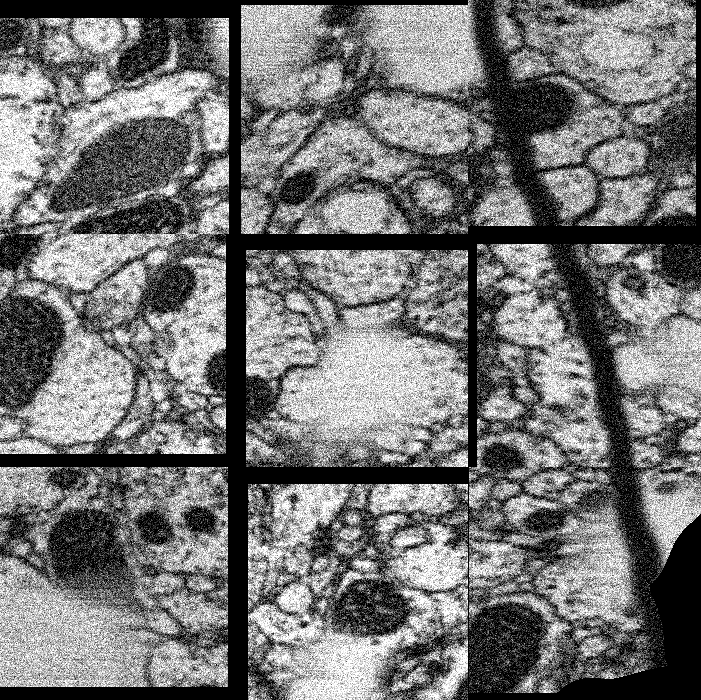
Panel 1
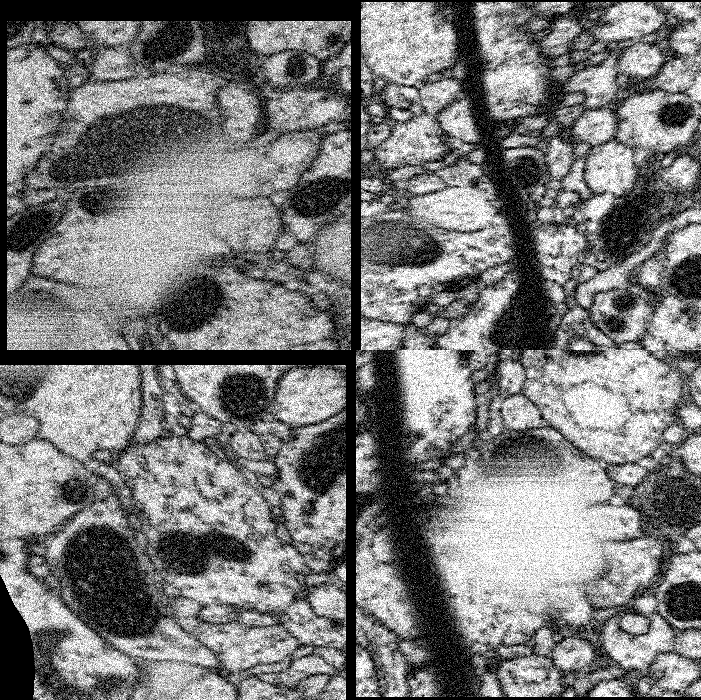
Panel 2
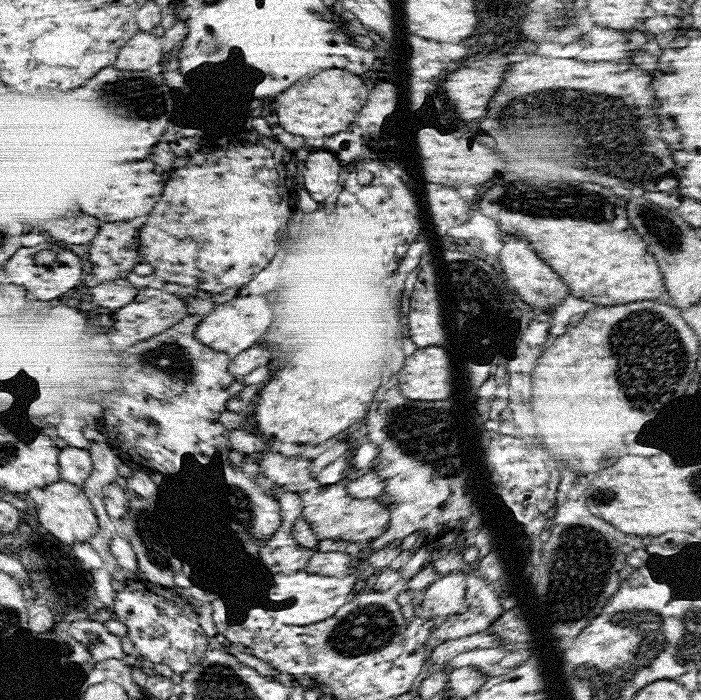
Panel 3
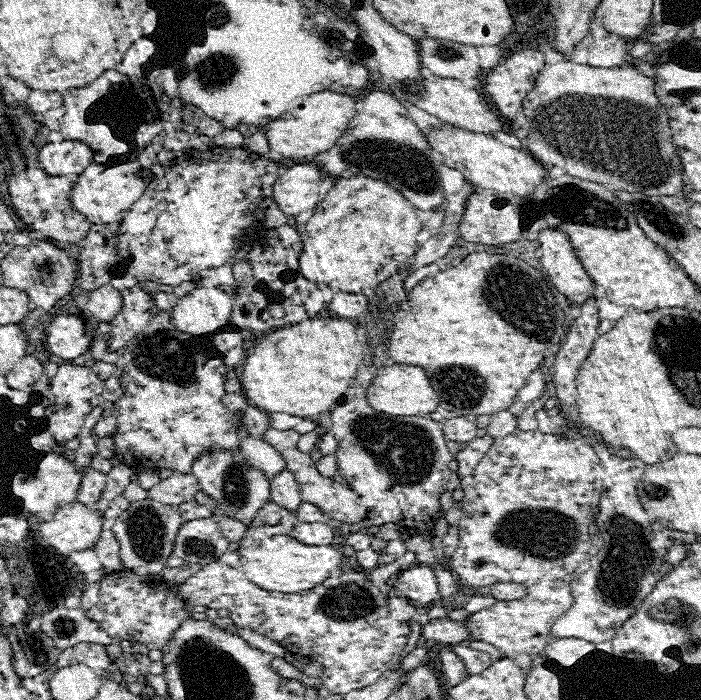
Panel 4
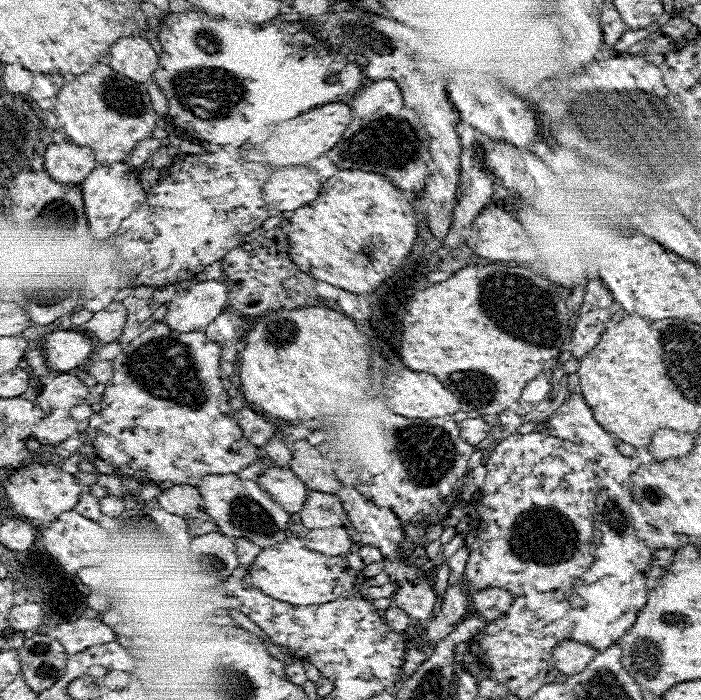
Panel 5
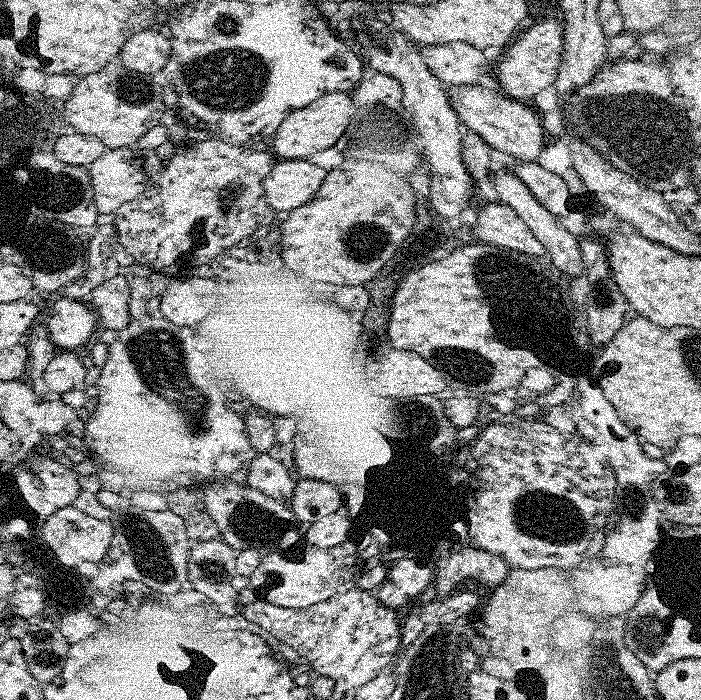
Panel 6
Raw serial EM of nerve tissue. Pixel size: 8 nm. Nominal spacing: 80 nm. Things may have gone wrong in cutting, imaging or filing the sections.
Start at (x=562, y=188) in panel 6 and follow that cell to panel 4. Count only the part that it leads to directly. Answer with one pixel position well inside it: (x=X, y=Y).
(x=484, y=162)

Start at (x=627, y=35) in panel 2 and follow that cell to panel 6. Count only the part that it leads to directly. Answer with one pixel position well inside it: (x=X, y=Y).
(x=63, y=373)

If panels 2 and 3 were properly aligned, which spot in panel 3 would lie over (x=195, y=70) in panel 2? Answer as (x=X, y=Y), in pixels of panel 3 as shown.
(x=522, y=54)

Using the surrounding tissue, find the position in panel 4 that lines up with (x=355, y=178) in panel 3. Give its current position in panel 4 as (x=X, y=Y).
(x=340, y=194)

